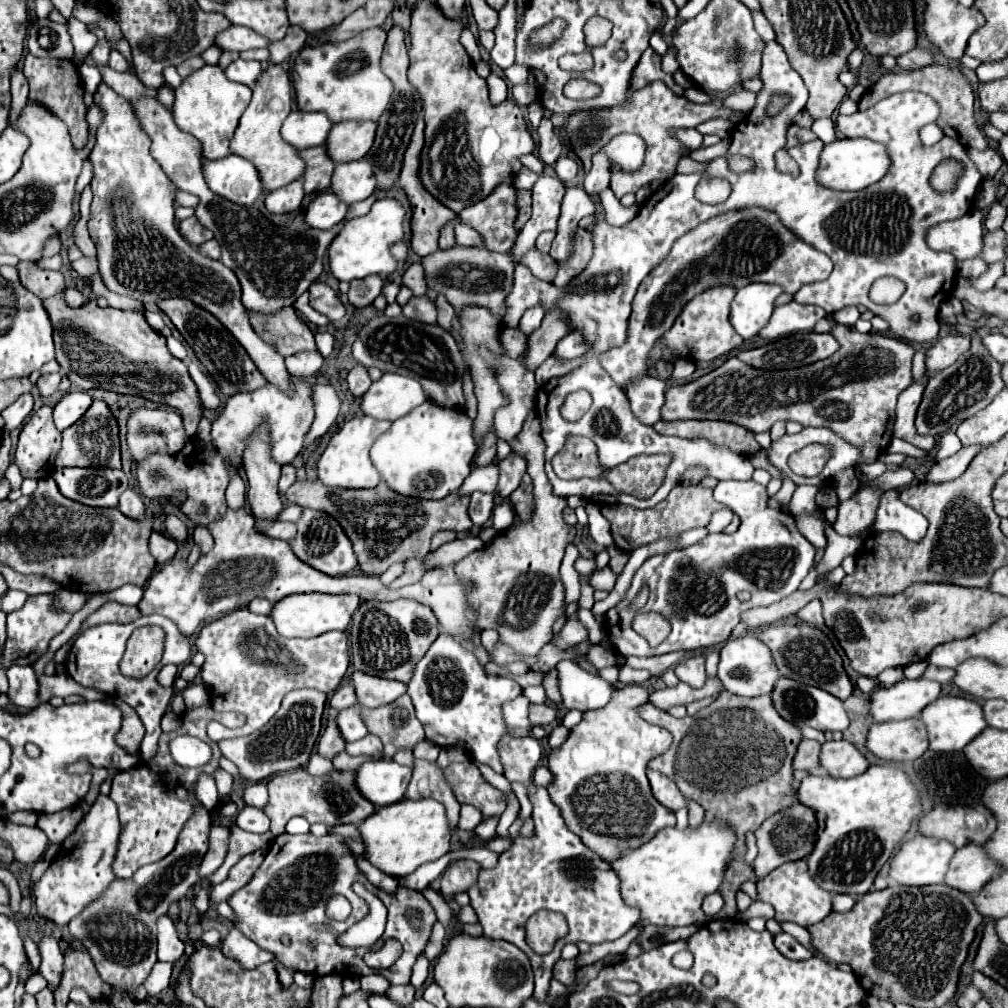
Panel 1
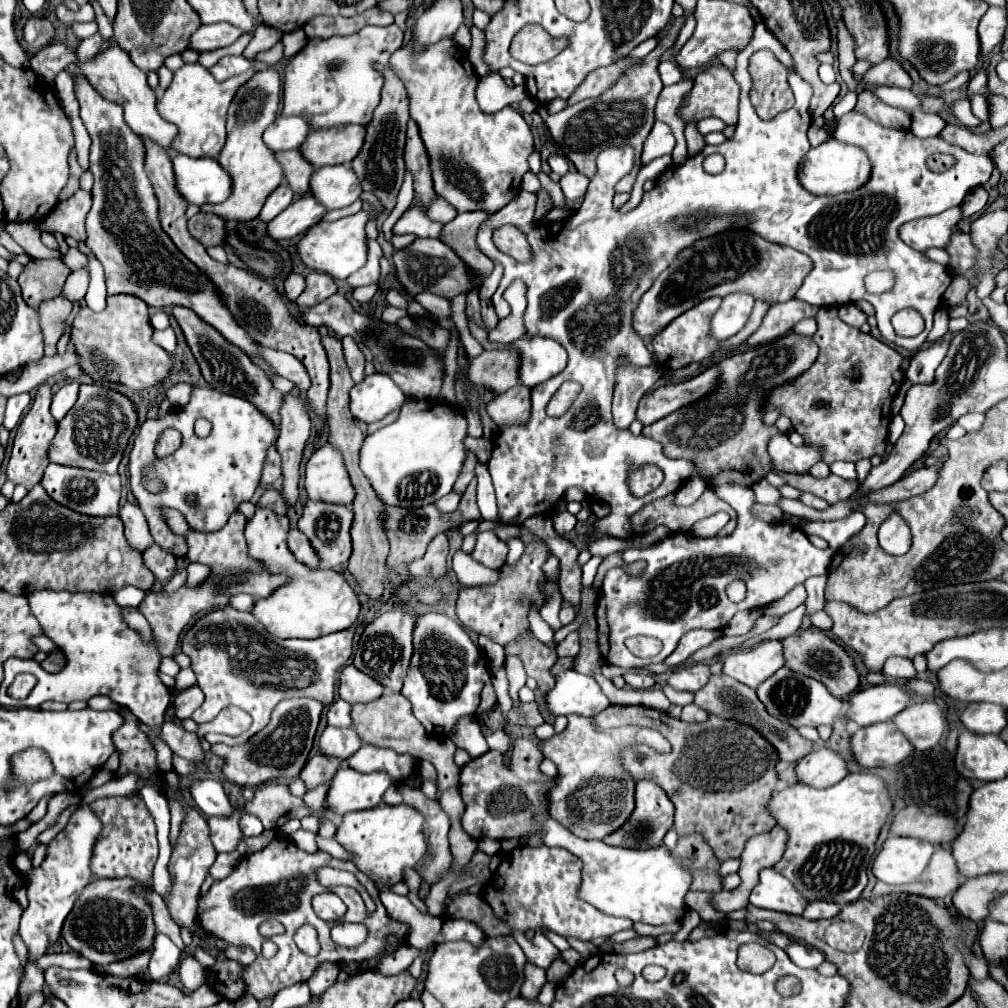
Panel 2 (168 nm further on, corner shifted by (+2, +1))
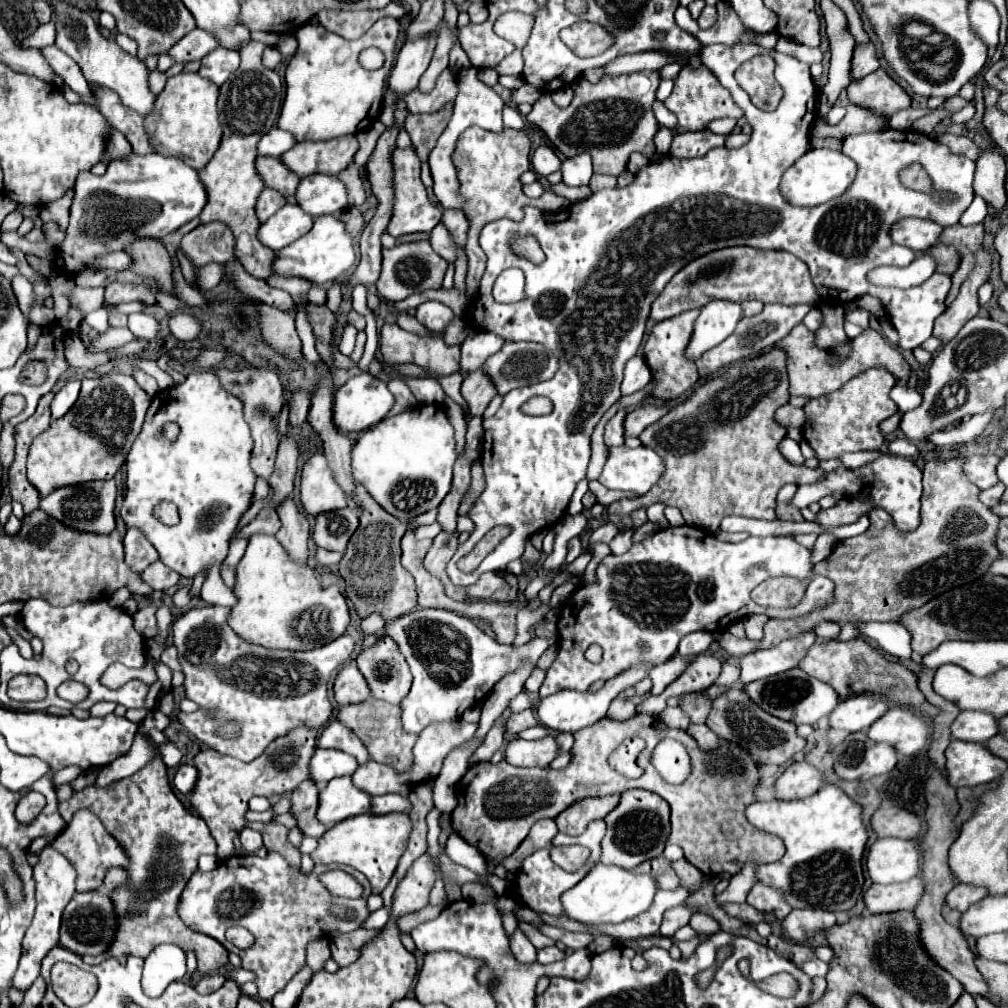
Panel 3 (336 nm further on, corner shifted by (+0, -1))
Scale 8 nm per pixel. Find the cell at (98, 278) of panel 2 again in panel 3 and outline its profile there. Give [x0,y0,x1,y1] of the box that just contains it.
[84,307,109,333]

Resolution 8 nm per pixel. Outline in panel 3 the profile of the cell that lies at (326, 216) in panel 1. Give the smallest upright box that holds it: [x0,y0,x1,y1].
[258,205,314,251]

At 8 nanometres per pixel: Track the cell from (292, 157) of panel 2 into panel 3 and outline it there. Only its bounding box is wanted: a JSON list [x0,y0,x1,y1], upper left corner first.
[258,157,300,197]

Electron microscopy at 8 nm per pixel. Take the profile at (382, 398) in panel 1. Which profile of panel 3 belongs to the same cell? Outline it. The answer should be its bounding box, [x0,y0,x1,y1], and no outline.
[334,373,394,433]

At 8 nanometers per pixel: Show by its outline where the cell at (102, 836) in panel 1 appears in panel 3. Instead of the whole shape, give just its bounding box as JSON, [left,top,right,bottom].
[14,845,76,991]

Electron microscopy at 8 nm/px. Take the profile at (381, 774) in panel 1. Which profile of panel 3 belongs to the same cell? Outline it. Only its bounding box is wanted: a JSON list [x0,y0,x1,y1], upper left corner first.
[318,777,370,827]

